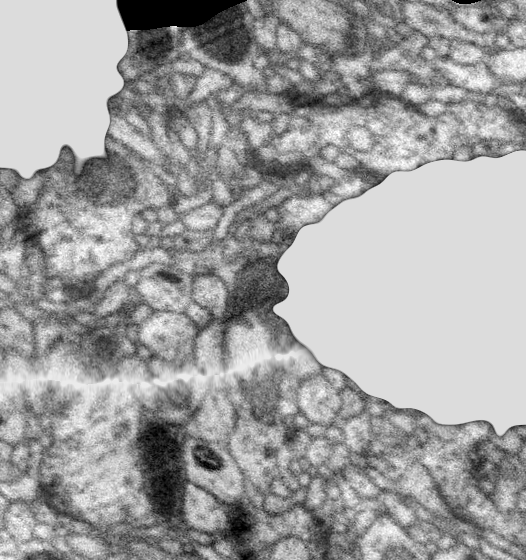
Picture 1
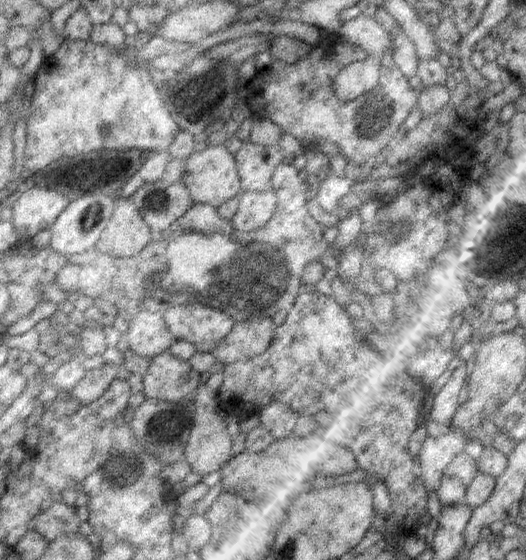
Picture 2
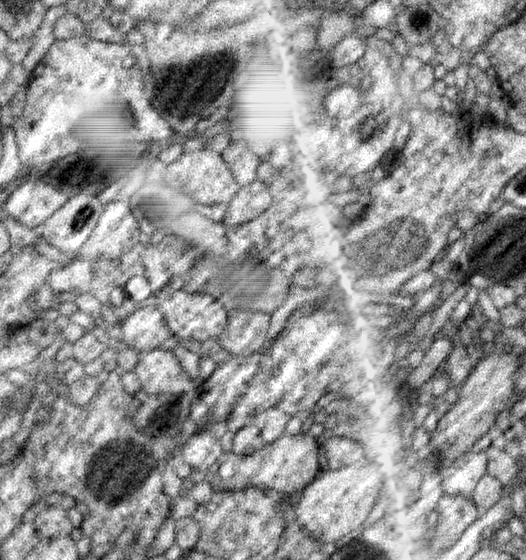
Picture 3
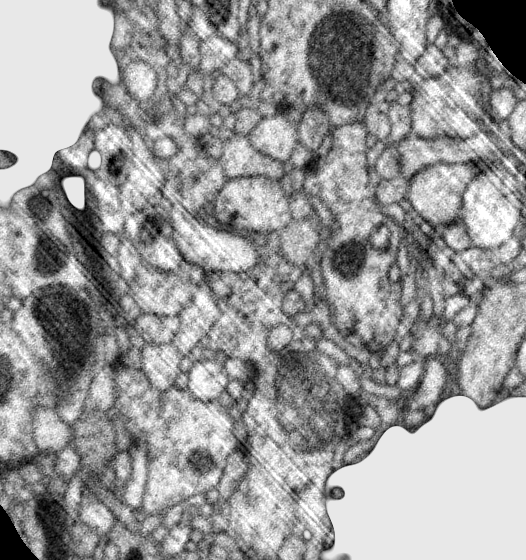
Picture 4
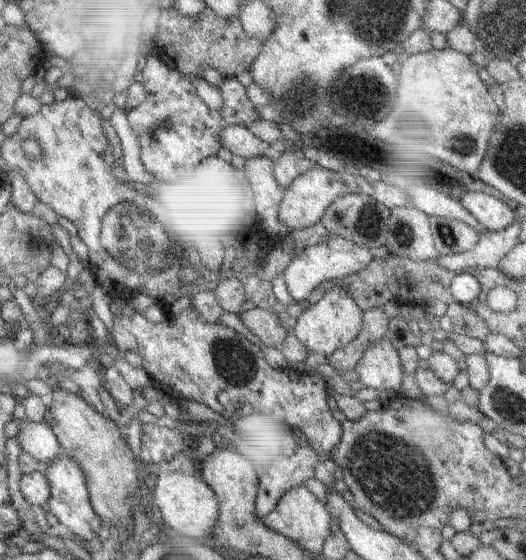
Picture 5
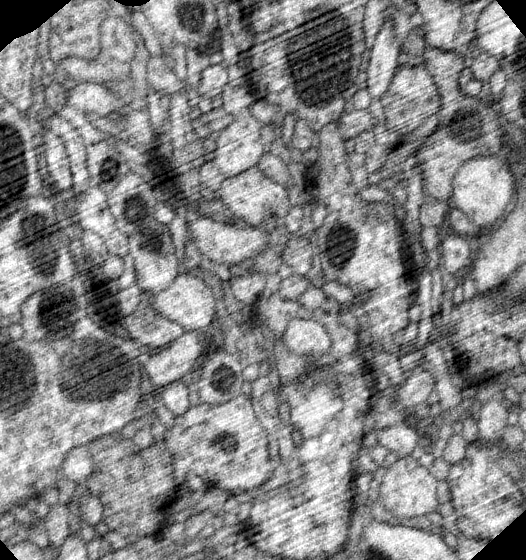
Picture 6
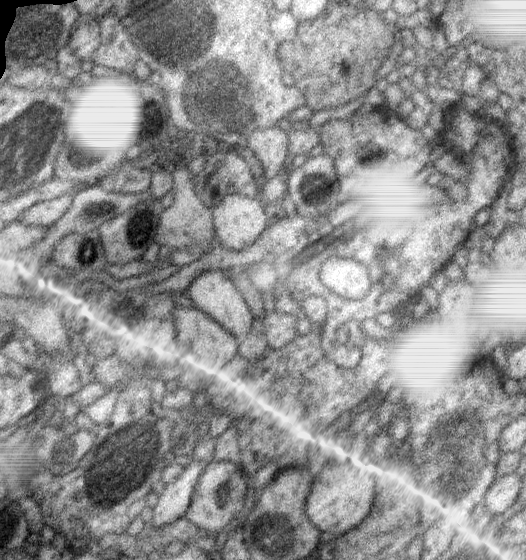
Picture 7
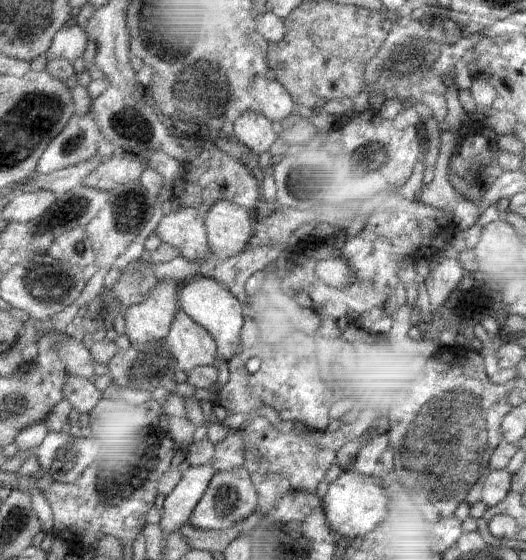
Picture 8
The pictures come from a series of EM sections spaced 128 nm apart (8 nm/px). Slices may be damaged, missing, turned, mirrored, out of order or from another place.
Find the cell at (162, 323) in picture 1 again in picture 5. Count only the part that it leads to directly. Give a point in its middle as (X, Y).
(303, 203)

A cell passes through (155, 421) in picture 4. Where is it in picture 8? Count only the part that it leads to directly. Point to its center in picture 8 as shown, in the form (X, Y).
(371, 155)

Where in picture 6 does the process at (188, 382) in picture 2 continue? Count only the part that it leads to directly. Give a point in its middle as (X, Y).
(239, 147)

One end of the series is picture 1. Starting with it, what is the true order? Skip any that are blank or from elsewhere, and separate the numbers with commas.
1, 2, 3, 4, 5, 6, 7, 8

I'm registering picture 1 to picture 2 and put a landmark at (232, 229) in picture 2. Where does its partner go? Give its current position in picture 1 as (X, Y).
(225, 317)

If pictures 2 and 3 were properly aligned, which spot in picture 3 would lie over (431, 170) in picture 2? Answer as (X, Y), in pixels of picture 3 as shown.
(428, 183)

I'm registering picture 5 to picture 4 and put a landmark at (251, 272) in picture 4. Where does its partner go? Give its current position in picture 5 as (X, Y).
(276, 275)

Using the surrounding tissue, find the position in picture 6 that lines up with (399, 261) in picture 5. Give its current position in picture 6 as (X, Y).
(158, 191)

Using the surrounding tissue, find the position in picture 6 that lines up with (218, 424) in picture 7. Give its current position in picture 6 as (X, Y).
(351, 154)

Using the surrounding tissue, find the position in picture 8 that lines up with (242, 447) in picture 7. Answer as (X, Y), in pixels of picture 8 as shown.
(251, 452)

